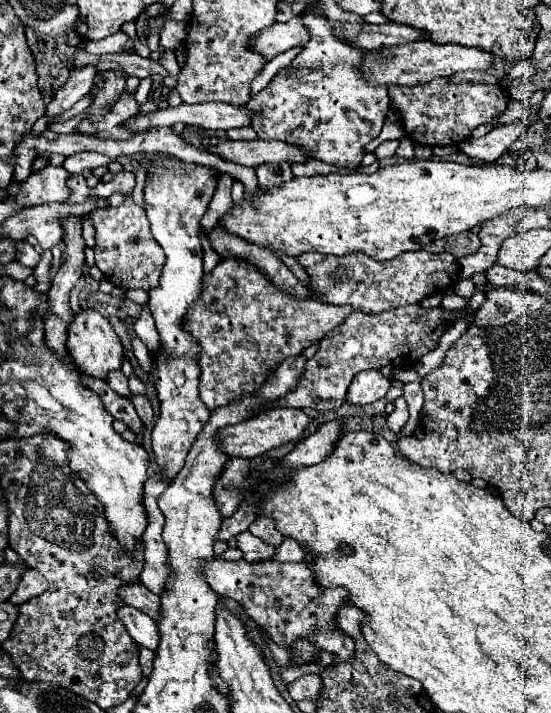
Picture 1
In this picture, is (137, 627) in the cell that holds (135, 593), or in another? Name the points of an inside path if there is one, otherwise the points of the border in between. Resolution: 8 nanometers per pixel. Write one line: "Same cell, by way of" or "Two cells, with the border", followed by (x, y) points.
Two cells, with the border (124, 604), (128, 604), (133, 608), (137, 608), (137, 610), (144, 612), (145, 614), (147, 614), (147, 616), (150, 616), (154, 621), (156, 621)

